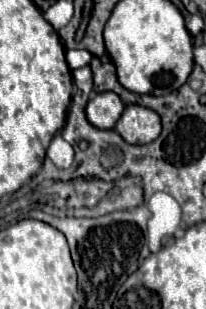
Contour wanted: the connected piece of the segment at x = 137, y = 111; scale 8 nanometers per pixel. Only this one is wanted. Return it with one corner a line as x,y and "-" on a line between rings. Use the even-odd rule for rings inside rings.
129,104
115,124
115,130
127,144
149,144
161,134
161,118
149,108

